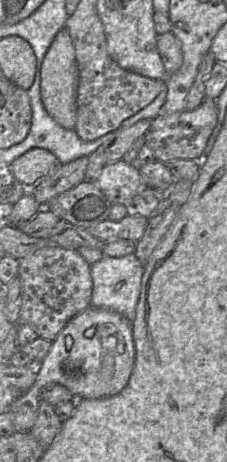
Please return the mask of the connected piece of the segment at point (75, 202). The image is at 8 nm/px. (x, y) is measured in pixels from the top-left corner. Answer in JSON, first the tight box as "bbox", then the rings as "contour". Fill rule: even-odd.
{"bbox":[47,180,112,229],"contour":[[[83,180],[51,199],[47,206],[61,220],[88,229],[108,219],[112,203],[94,181]]]}

